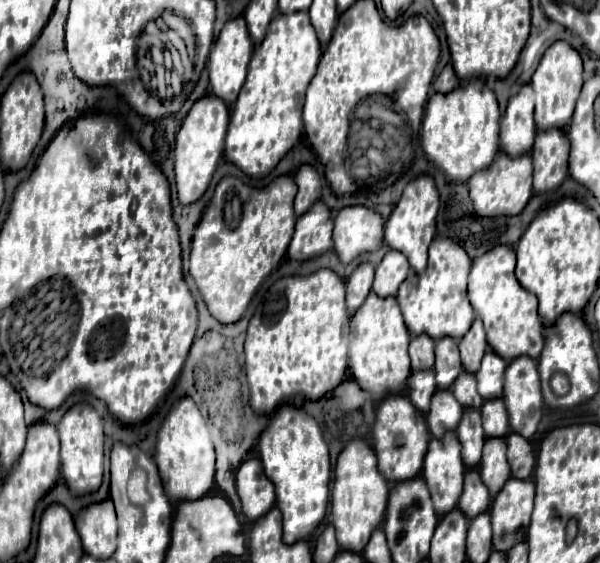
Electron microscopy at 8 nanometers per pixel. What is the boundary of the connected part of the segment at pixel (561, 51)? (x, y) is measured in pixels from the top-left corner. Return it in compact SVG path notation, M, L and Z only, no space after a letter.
M555 41L541 57L539 67L531 79L535 89L535 125L539 131L547 129L563 129L575 109L579 99L579 91L583 85L583 61L577 49L573 49L567 41Z

